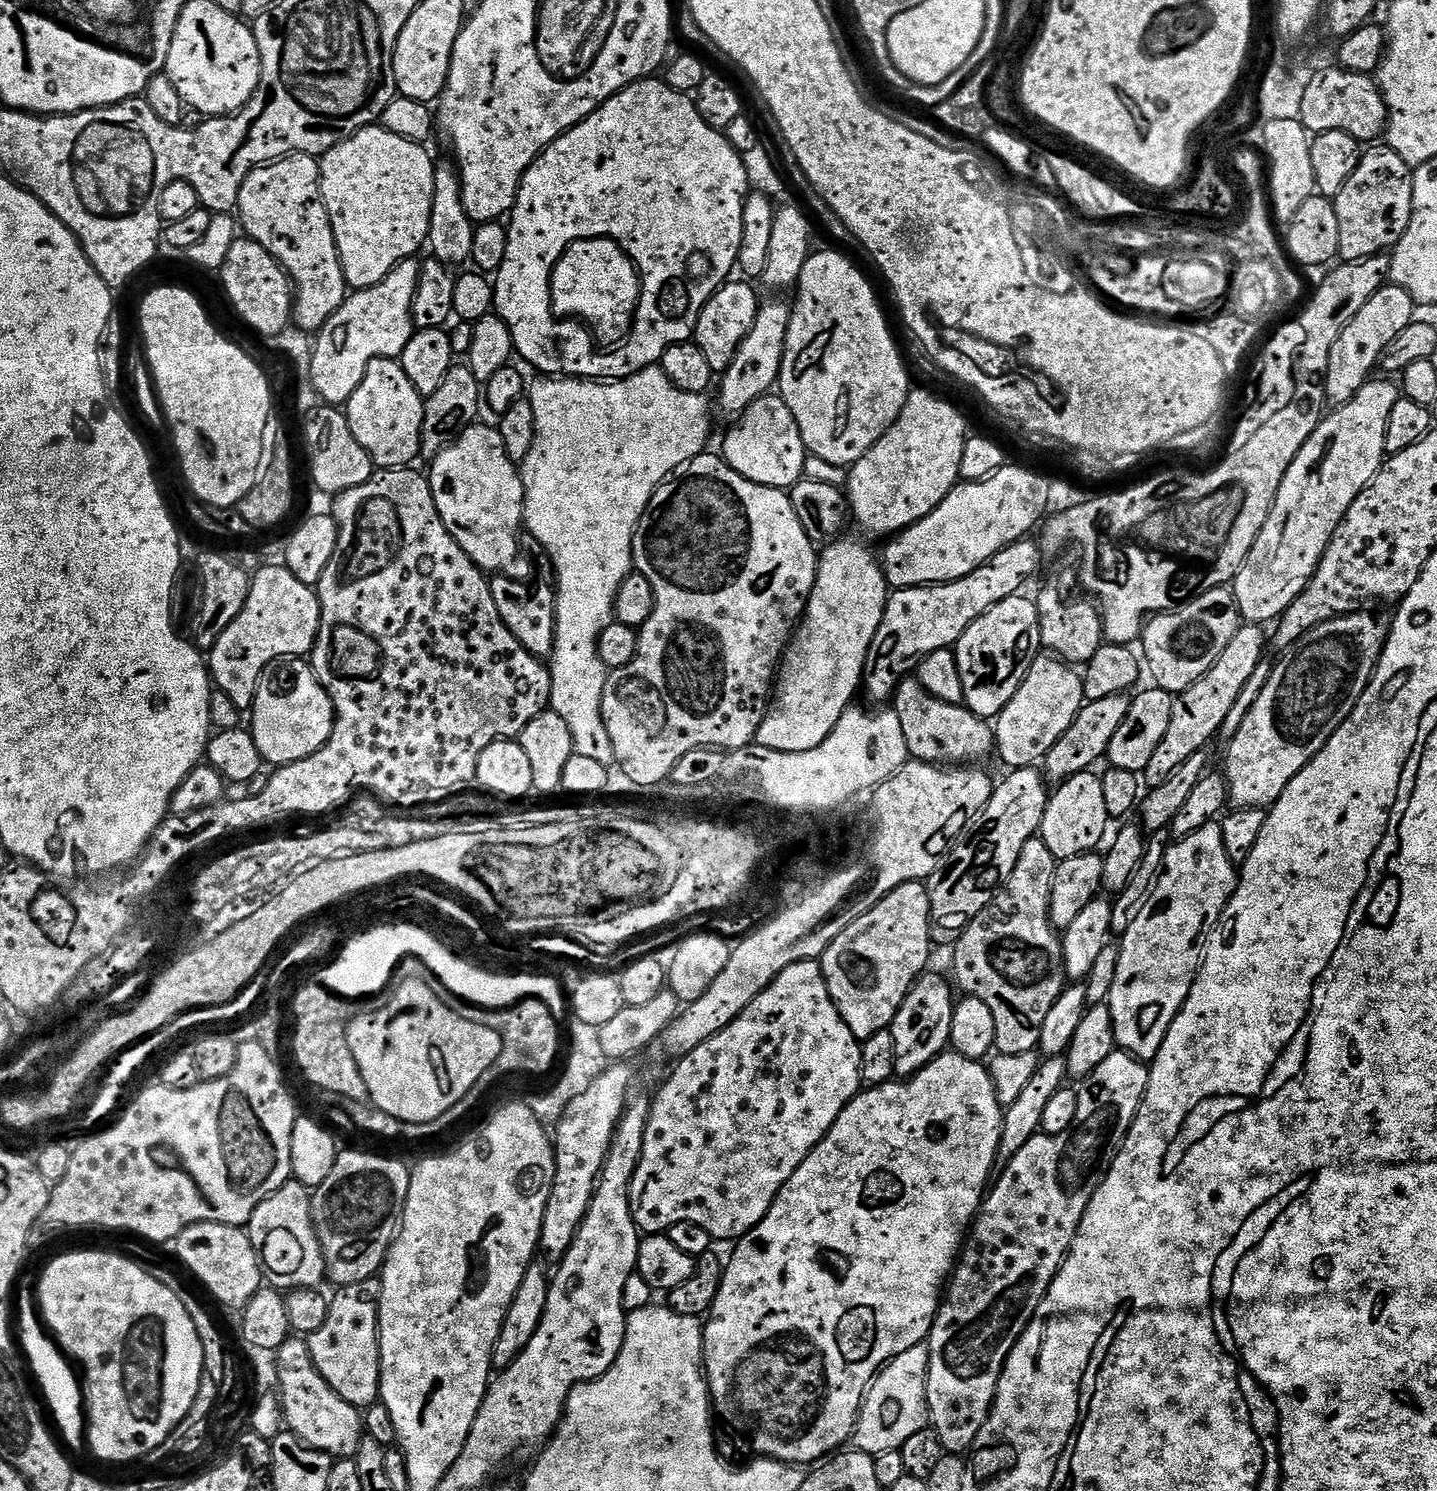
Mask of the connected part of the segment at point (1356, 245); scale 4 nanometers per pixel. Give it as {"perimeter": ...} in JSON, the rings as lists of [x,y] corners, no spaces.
{"perimeter":[[[1372,146],[1363,153],[1358,170],[1350,174],[1350,182],[1334,198],[1338,214],[1339,259],[1359,262],[1369,256],[1379,256],[1396,247],[1406,234],[1412,217],[1412,173],[1394,150],[1387,146]]]}

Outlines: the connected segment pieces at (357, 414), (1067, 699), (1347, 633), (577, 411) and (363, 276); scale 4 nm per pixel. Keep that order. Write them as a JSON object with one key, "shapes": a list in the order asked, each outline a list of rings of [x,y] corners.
{"shapes":[[[[399,359],[375,360],[366,366],[366,374],[348,399],[346,415],[358,446],[370,454],[373,465],[380,470],[402,468],[420,456],[420,435],[424,421],[425,397],[414,390],[414,382],[406,378]]],[[[1051,654],[1037,656],[1014,698],[1010,698],[1008,705],[995,717],[995,755],[1000,755],[1008,770],[1036,768],[1050,754],[1050,750],[1054,750],[1054,742],[1070,730],[1085,703],[1084,678],[1073,665]]],[[[1372,610],[1351,612],[1349,616],[1336,616],[1330,622],[1319,624],[1306,633],[1299,644],[1287,649],[1280,661],[1275,661],[1262,694],[1258,694],[1258,702],[1254,702],[1250,714],[1246,714],[1246,722],[1242,722],[1242,730],[1238,730],[1226,748],[1228,794],[1237,809],[1271,809],[1286,786],[1290,786],[1293,778],[1324,749],[1342,722],[1348,720],[1358,698],[1362,698],[1366,686],[1372,681],[1384,653],[1384,643],[1388,641],[1389,625],[1368,611]]],[[[653,366],[642,370],[638,374],[634,374],[630,378],[625,380],[613,380],[611,382],[601,382],[598,380],[581,380],[579,378],[536,378],[540,380],[531,381],[530,387],[526,392],[526,399],[531,404],[534,410],[534,422],[536,423],[536,437],[534,442],[530,446],[530,450],[526,454],[526,458],[519,465],[518,471],[522,482],[524,483],[524,523],[523,527],[526,529],[527,535],[533,536],[544,549],[548,552],[548,557],[552,559],[552,566],[556,569],[556,641],[552,647],[552,654],[550,657],[550,671],[552,673],[552,698],[550,701],[551,711],[557,712],[561,718],[566,721],[566,726],[570,726],[570,738],[574,738],[574,753],[582,758],[591,758],[593,762],[602,762],[602,766],[607,769],[611,769],[614,764],[614,746],[610,742],[610,734],[606,730],[606,722],[604,721],[604,715],[602,714],[602,694],[604,693],[604,687],[608,681],[608,673],[610,669],[604,665],[602,658],[598,658],[598,638],[602,634],[602,630],[606,630],[606,626],[610,626],[614,622],[614,602],[616,601],[616,595],[618,594],[618,586],[622,586],[622,582],[629,576],[634,570],[632,562],[632,539],[636,533],[636,527],[638,522],[642,518],[642,514],[646,510],[646,506],[650,502],[650,498],[656,493],[660,485],[665,480],[669,479],[677,470],[683,469],[684,465],[689,460],[693,460],[696,456],[701,455],[705,451],[704,448],[708,444],[708,431],[712,428],[712,412],[708,409],[708,396],[704,394],[690,394],[686,390],[678,390],[678,386],[674,386],[674,382],[670,382],[670,378],[666,378],[666,374],[658,366]]],[[[373,126],[358,130],[349,140],[319,157],[320,196],[324,199],[330,226],[334,230],[342,274],[349,289],[369,288],[382,282],[393,266],[413,259],[416,251],[427,245],[437,165],[432,164],[432,156],[426,149],[424,144],[415,144],[406,138],[398,138],[398,134],[390,134],[390,130],[383,126]]]]}

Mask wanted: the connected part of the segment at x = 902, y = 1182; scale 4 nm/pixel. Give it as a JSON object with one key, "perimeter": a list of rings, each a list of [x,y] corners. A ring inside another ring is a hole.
{"perimeter":[[[946,1050],[942,1055],[935,1056],[923,1070],[916,1073],[916,1075],[911,1078],[904,1078],[899,1082],[883,1084],[877,1088],[870,1088],[857,1094],[857,1096],[842,1110],[842,1114],[834,1122],[834,1126],[828,1131],[826,1138],[822,1138],[822,1142],[811,1154],[809,1154],[806,1158],[806,1162],[802,1162],[802,1166],[798,1166],[798,1170],[794,1170],[790,1182],[786,1182],[782,1186],[782,1190],[776,1195],[776,1201],[770,1206],[766,1218],[762,1218],[762,1222],[758,1222],[758,1226],[754,1226],[745,1236],[741,1236],[739,1240],[735,1241],[733,1248],[736,1249],[733,1250],[732,1257],[726,1260],[724,1264],[724,1277],[720,1283],[718,1298],[714,1298],[712,1311],[708,1313],[706,1323],[704,1324],[704,1375],[708,1378],[708,1394],[712,1397],[712,1407],[715,1415],[717,1417],[724,1416],[725,1426],[728,1427],[738,1439],[745,1440],[745,1442],[756,1451],[755,1455],[757,1457],[767,1458],[769,1460],[781,1460],[784,1464],[812,1466],[817,1462],[823,1461],[825,1458],[831,1457],[837,1450],[843,1449],[845,1445],[847,1445],[844,1443],[846,1443],[847,1440],[849,1443],[849,1441],[853,1439],[856,1431],[856,1423],[860,1417],[860,1407],[864,1404],[864,1394],[872,1387],[872,1381],[875,1380],[876,1373],[898,1354],[902,1354],[906,1350],[910,1350],[914,1346],[918,1346],[927,1341],[928,1334],[932,1330],[932,1323],[936,1317],[936,1312],[940,1308],[942,1289],[945,1287],[946,1281],[951,1277],[958,1263],[958,1257],[964,1247],[965,1239],[974,1223],[974,1217],[979,1213],[980,1206],[984,1202],[984,1197],[989,1191],[990,1181],[994,1176],[992,1167],[998,1164],[998,1157],[1000,1154],[1000,1139],[1002,1138],[1004,1114],[1005,1109],[1000,1107],[1000,1103],[996,1097],[996,1087],[992,1081],[991,1071],[989,1071],[979,1060],[971,1060],[957,1052]],[[793,1334],[803,1338],[807,1343],[812,1344],[820,1351],[820,1355],[824,1358],[824,1369],[822,1369],[821,1372],[744,1372],[740,1369],[757,1348],[771,1345],[773,1342],[779,1341],[781,1338],[791,1337]]]}

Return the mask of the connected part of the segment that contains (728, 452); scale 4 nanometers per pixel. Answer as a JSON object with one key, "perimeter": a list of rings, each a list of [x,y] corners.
{"perimeter":[[[779,394],[758,398],[745,412],[739,413],[737,420],[740,421],[729,430],[722,449],[724,459],[736,473],[742,474],[748,481],[781,490],[791,489],[797,481],[803,479],[808,451],[802,442],[798,422],[794,422],[794,414],[790,414],[790,406],[786,406],[786,402]]]}

